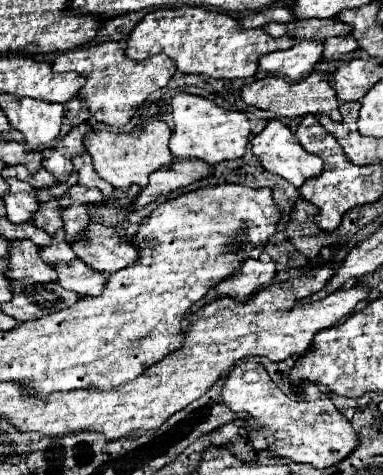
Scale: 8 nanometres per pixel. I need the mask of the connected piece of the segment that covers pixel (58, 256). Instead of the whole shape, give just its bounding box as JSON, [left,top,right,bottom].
[41,232,75,264]

